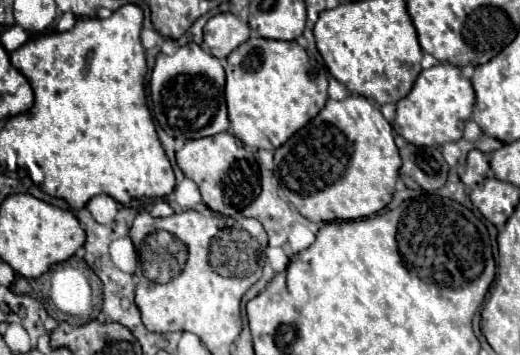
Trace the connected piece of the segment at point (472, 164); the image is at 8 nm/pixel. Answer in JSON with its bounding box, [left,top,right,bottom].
[462,149,490,185]

